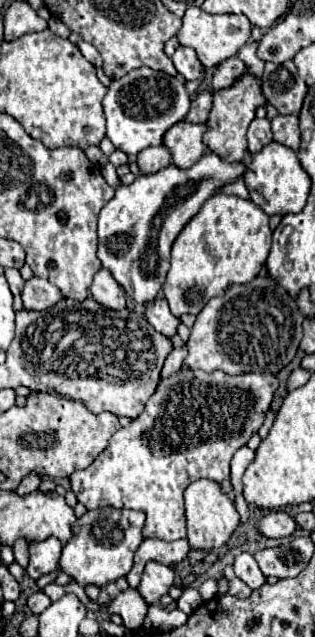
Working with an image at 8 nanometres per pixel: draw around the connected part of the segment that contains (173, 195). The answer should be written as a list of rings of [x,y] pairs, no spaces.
[[[205,153],[193,167],[179,169],[177,165],[167,165],[157,173],[149,175],[137,175],[137,179],[131,185],[117,187],[115,197],[101,209],[99,213],[99,259],[101,265],[111,271],[115,281],[137,301],[137,303],[151,303],[157,293],[161,291],[161,285],[165,281],[165,275],[169,271],[169,253],[175,237],[181,233],[181,229],[189,223],[189,219],[199,213],[203,203],[215,195],[221,187],[235,183],[241,179],[247,171],[247,165],[241,161],[227,163],[217,153]]]

